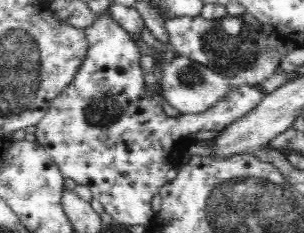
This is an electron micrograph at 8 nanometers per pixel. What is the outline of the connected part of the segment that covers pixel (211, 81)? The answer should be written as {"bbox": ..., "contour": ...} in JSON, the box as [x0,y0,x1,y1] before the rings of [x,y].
{"bbox":[154,55,233,114],"contour":[[[164,55],[154,56],[161,67],[160,87],[163,97],[171,107],[178,109],[181,114],[201,114],[221,103],[229,91],[233,90],[233,83],[229,76],[221,75],[212,68],[205,67],[187,56],[176,55],[173,59],[165,60]]]}

